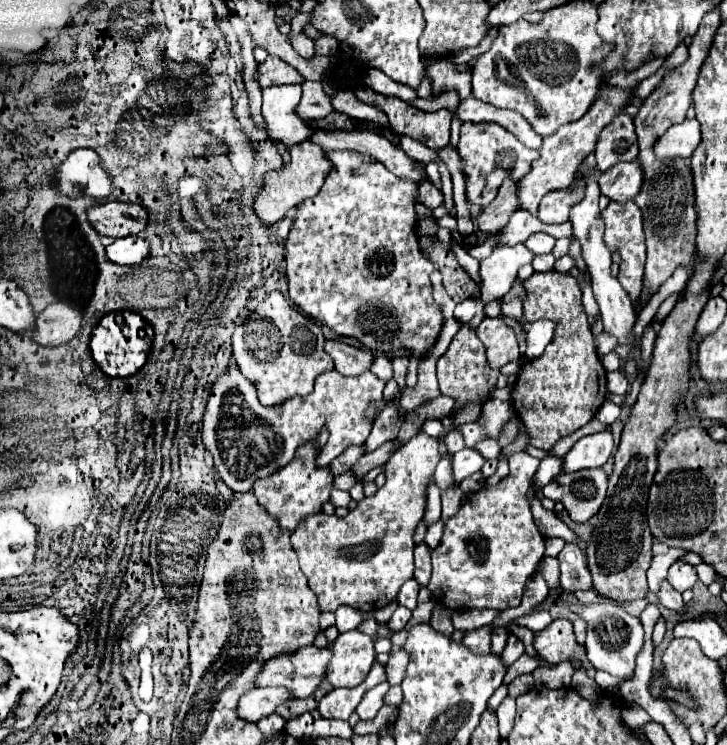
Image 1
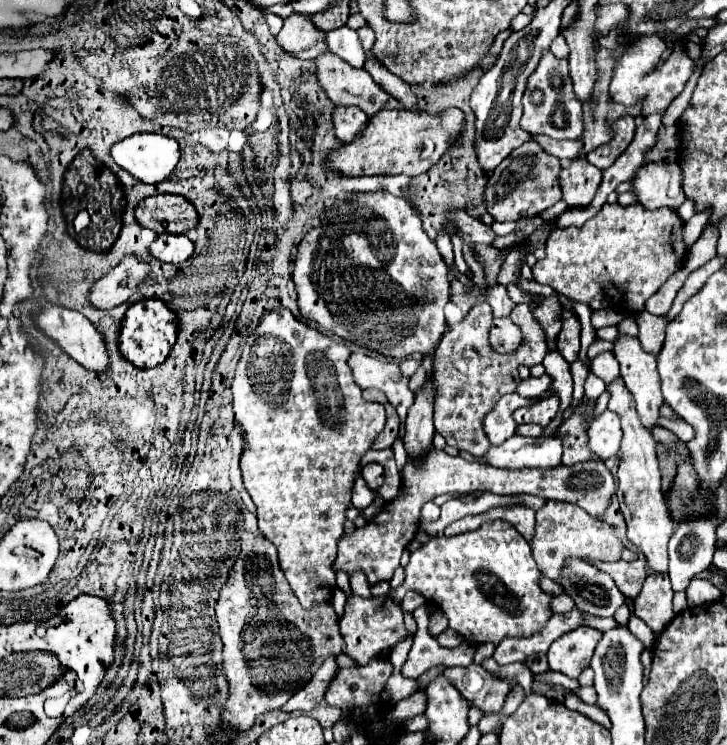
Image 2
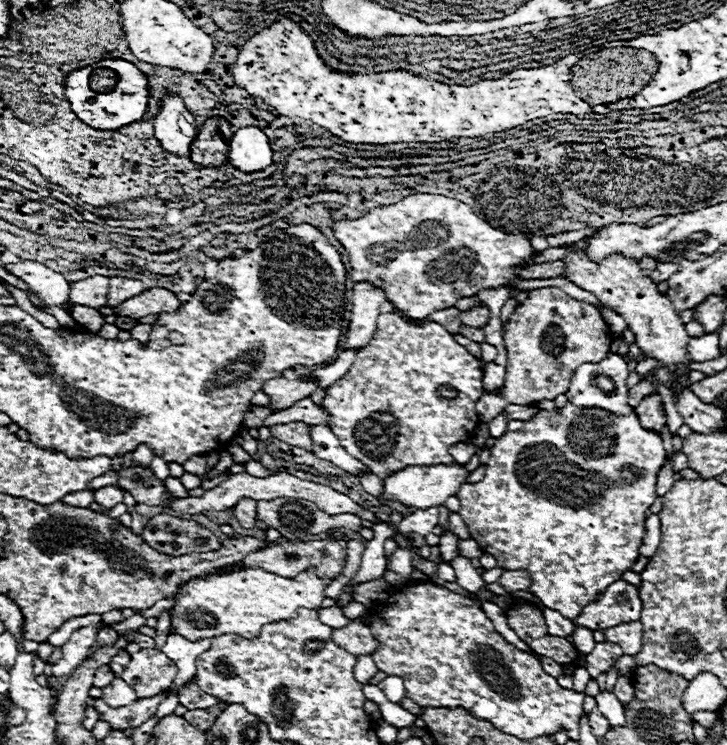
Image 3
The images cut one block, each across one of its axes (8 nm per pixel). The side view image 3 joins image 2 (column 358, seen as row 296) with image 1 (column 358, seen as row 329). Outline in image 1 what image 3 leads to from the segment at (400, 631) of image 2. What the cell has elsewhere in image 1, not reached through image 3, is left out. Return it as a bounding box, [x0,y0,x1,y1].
[326,630,374,688]

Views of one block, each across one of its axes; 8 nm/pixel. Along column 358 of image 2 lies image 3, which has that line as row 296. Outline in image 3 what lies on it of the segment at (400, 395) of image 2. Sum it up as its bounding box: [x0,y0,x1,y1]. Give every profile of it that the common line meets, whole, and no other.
[344,282,386,350]

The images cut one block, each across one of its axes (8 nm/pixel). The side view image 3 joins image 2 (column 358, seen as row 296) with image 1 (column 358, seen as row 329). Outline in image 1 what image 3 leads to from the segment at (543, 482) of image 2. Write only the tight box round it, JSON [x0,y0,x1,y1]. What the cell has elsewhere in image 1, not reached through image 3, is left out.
[292,432,440,612]

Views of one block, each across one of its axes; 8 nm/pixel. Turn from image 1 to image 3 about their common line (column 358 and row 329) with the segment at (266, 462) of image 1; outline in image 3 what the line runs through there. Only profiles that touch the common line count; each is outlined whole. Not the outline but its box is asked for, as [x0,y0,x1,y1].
[322,312,482,478]

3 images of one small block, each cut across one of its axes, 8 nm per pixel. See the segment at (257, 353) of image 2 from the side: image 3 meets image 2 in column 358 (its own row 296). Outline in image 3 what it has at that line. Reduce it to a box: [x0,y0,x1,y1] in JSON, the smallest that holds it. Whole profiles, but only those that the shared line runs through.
[332,194,532,318]

